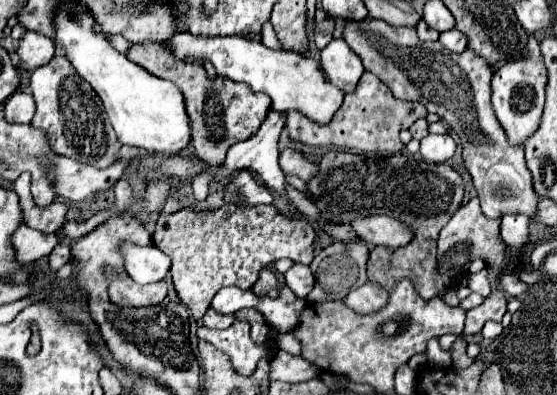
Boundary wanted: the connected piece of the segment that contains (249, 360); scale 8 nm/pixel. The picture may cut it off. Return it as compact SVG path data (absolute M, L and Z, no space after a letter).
M238 319L224 331L198 327L198 337L214 345L216 349L228 353L234 361L234 369L240 375L252 375L262 357L274 355L268 351L268 345L256 345L250 337L250 325Z

